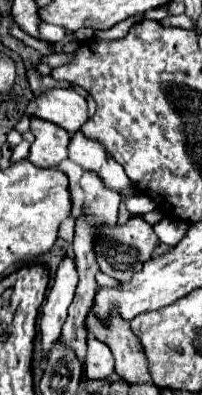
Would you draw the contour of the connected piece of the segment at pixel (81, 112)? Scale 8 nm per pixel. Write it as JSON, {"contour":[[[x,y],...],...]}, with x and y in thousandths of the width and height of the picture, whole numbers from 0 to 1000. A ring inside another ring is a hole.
{"contour":[[[248,225],[149,251],[109,306],[79,316],[99,337],[139,332],[158,291],[198,291],[218,306],[257,306],[356,342],[426,311],[436,271],[426,251],[366,225]]]}

